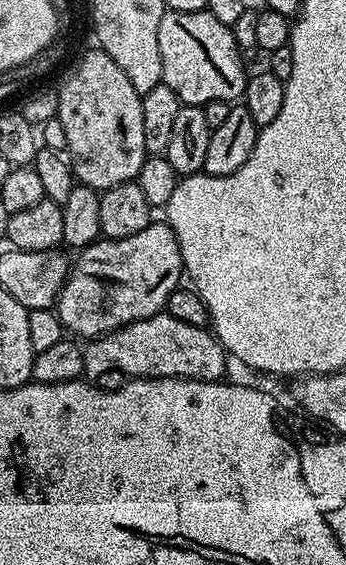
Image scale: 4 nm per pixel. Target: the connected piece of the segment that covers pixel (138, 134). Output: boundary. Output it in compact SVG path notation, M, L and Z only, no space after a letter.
M93 48L80 58L72 75L58 86L60 99L56 118L64 133L64 142L72 153L71 173L81 186L97 192L136 180L146 151L142 140L141 95L126 80L126 72L114 64L105 50Z

